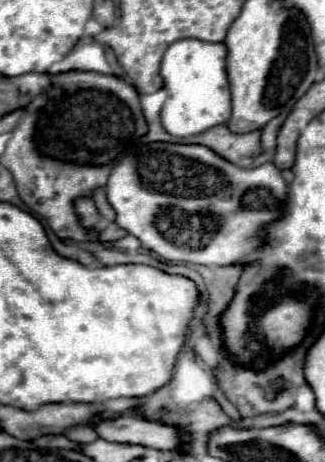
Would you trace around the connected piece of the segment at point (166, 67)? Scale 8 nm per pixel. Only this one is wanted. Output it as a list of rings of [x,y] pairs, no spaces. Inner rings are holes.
[[[179,39],[175,41],[163,55],[163,61],[161,61],[161,77],[163,77],[163,89],[167,91],[167,99],[163,103],[163,109],[161,109],[161,125],[163,129],[173,135],[173,137],[189,137],[189,135],[197,135],[197,133],[203,133],[215,125],[227,125],[229,117],[231,117],[231,91],[227,87],[227,47],[225,43],[207,43],[207,41],[199,41],[199,39]]]

